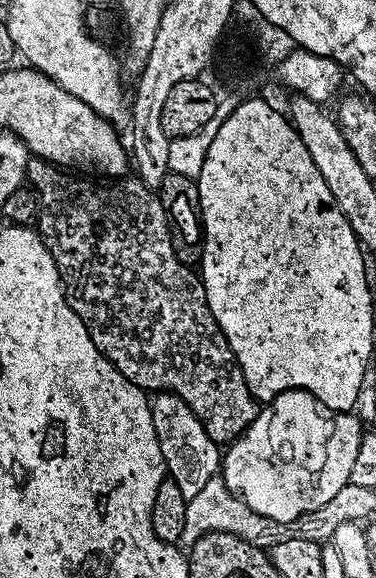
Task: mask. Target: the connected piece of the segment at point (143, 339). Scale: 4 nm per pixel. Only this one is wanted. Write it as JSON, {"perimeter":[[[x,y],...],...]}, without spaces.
{"perimeter":[[[31,157],[29,164],[26,165],[25,179],[32,187],[34,193],[38,195],[36,229],[38,235],[42,237],[42,242],[48,248],[48,252],[58,269],[58,274],[62,278],[62,288],[66,292],[68,304],[76,312],[76,316],[80,316],[80,320],[88,328],[96,348],[100,348],[102,355],[124,377],[132,380],[132,384],[136,384],[141,390],[147,392],[165,392],[180,396],[180,400],[184,400],[184,404],[188,404],[188,408],[192,408],[192,412],[196,412],[200,424],[204,424],[204,432],[208,432],[208,436],[213,442],[219,444],[235,442],[252,424],[252,420],[256,420],[260,403],[255,398],[254,393],[248,388],[248,384],[244,380],[244,372],[240,368],[240,364],[236,360],[236,356],[232,352],[232,348],[228,344],[228,340],[224,336],[216,316],[212,316],[212,308],[208,308],[208,296],[206,295],[206,289],[201,277],[191,267],[185,266],[178,259],[176,252],[172,248],[170,225],[168,224],[168,216],[164,212],[164,204],[161,197],[151,187],[144,185],[137,176],[123,176],[114,181],[94,180],[98,182],[89,182],[86,178],[73,178],[70,174],[73,173],[67,172],[63,167],[55,166],[52,162],[46,162],[42,158]]]}

